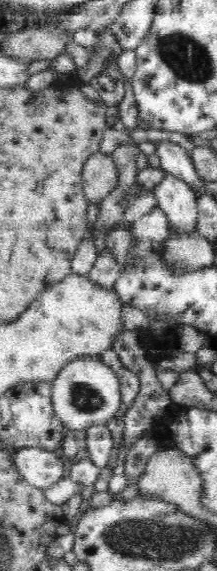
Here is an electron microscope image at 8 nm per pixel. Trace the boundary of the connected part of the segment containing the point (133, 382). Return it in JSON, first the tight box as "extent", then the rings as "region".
{"extent":[99,350,139,421],"region":[[[111,350],[101,352],[99,357],[101,357],[101,360],[103,360],[107,366],[111,367],[120,382],[121,401],[123,402],[123,405],[121,405],[122,408],[119,408],[119,412],[115,414],[115,417],[122,417],[122,420],[124,421],[127,409],[131,408],[131,404],[139,392],[139,378],[133,371],[130,371],[122,364],[118,354],[117,356],[111,354]]]}

